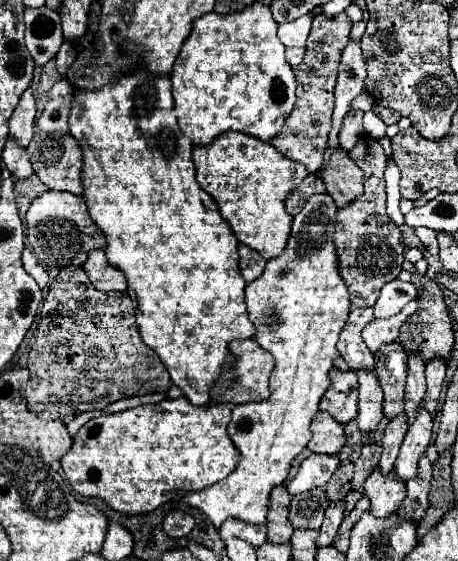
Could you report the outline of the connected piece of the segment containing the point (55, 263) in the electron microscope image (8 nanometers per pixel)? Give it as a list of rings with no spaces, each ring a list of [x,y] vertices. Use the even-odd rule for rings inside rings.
[[[44,191],[30,203],[26,211],[26,239],[38,263],[46,269],[60,269],[68,265],[80,267],[92,249],[106,247],[106,239],[90,219],[84,199],[64,191]]]

